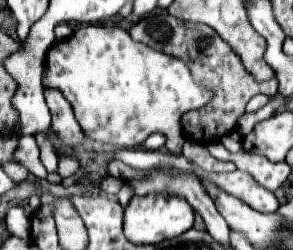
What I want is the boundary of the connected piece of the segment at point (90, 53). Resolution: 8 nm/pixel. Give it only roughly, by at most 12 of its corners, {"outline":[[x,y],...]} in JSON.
{"outline":[[82,26],[46,54],[88,138],[176,156],[180,116],[212,92],[120,26]]}

